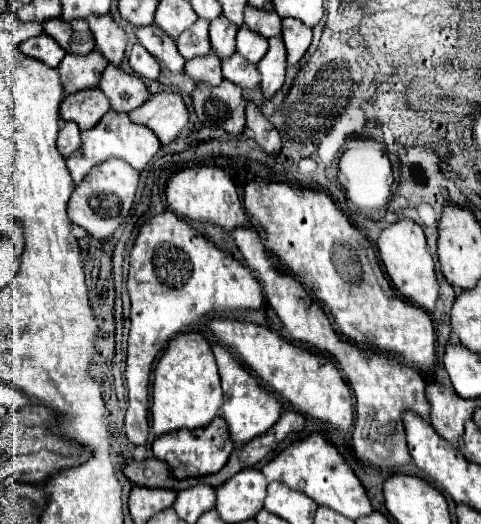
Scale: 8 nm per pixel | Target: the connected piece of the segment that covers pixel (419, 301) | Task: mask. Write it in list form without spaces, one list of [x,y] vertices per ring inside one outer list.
[[[409,218],[397,220],[393,226],[389,226],[381,232],[381,236],[377,240],[377,248],[379,248],[379,256],[385,264],[385,270],[391,278],[393,286],[397,288],[397,292],[403,298],[407,298],[409,302],[413,302],[415,306],[419,306],[427,312],[433,312],[435,302],[439,298],[439,282],[435,276],[435,264],[429,254],[421,226]]]

